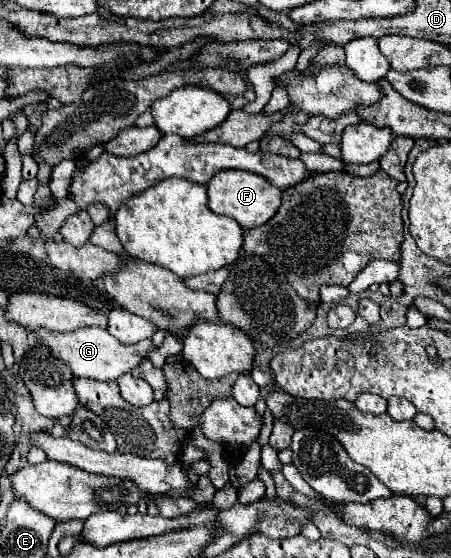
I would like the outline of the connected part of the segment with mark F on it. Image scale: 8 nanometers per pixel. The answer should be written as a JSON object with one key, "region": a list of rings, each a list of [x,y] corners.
{"region":[[[238,169],[220,171],[214,175],[214,179],[210,179],[206,189],[208,189],[208,207],[218,215],[238,221],[242,229],[260,227],[262,223],[270,221],[276,215],[278,207],[282,205],[282,189],[270,185],[266,177],[248,171],[238,171]]]}

